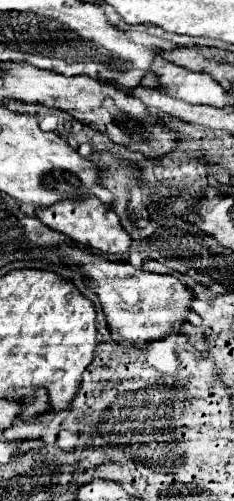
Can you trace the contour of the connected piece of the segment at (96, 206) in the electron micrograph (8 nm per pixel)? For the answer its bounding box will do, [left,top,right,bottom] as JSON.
[36,196,132,254]

